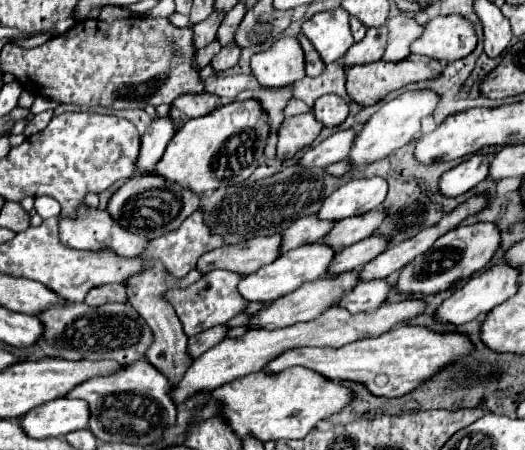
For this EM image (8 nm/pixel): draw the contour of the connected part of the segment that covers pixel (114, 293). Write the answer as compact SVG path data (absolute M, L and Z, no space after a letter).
M124 284L96 286L88 292L84 302L90 306L100 306L100 304L108 304L108 302L126 302L126 286Z

